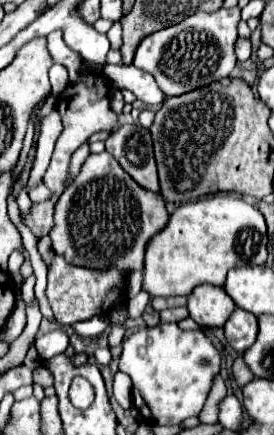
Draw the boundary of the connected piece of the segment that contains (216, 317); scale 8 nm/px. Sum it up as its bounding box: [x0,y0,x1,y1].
[188,286,236,328]

